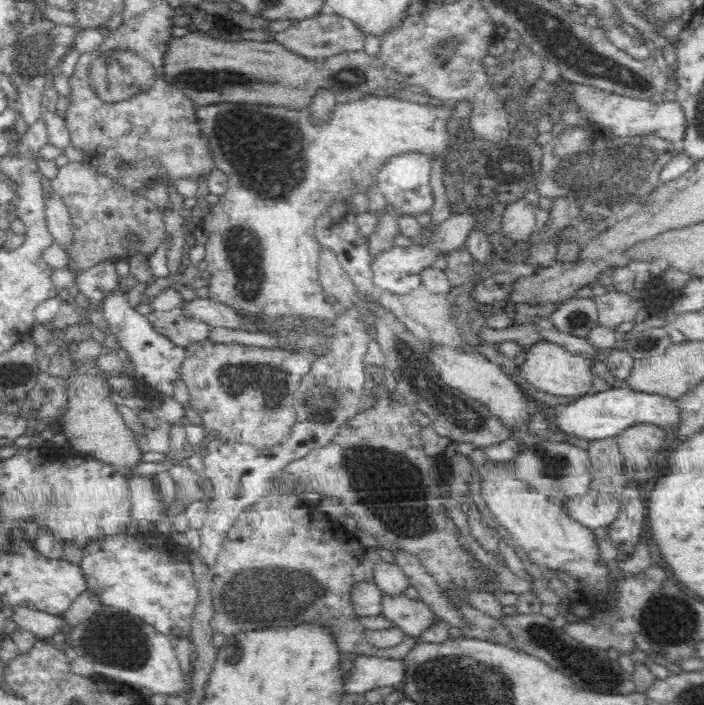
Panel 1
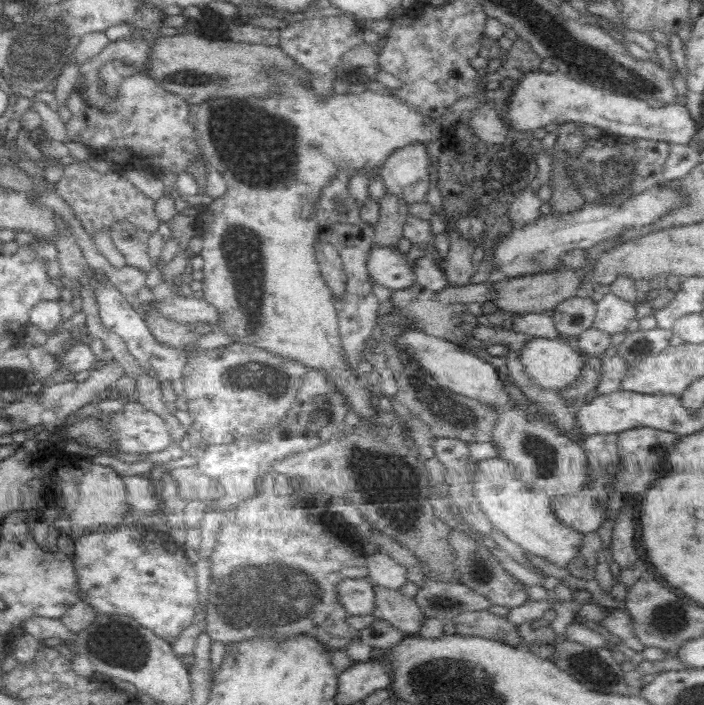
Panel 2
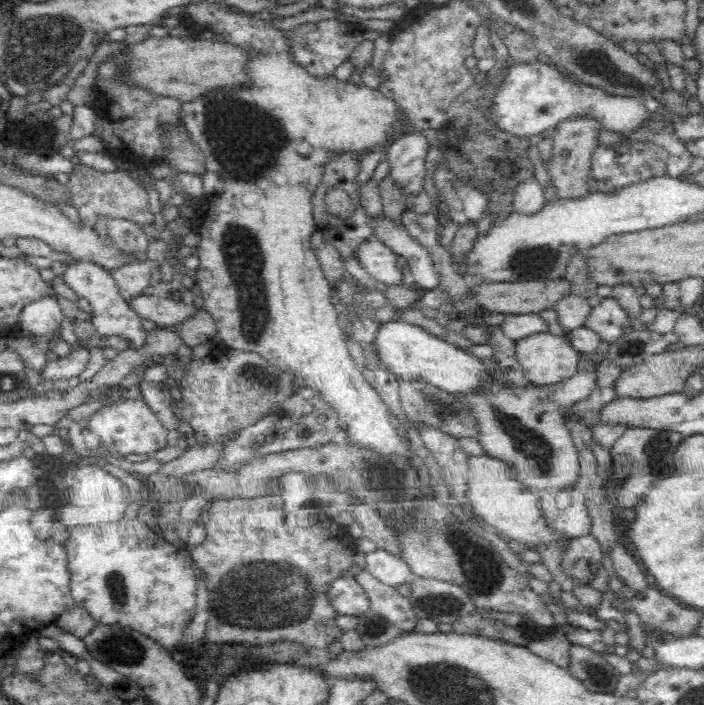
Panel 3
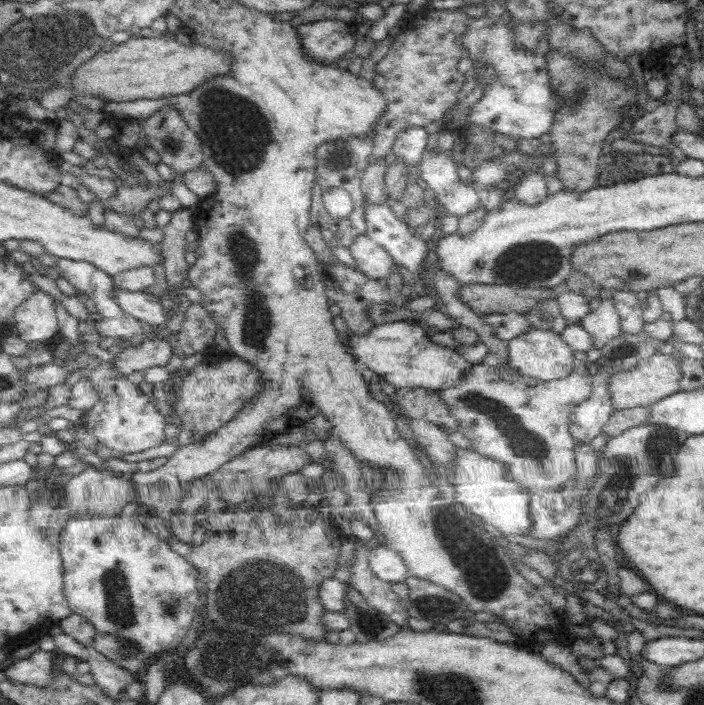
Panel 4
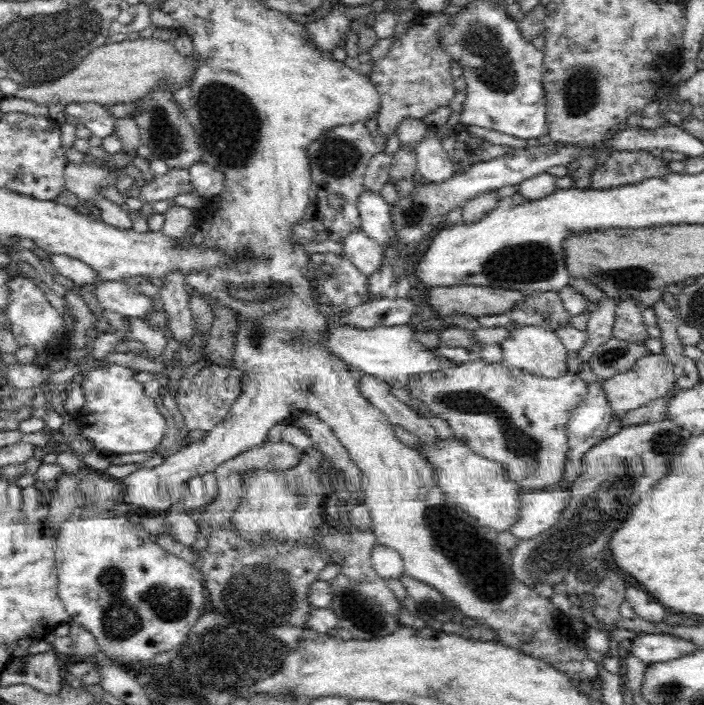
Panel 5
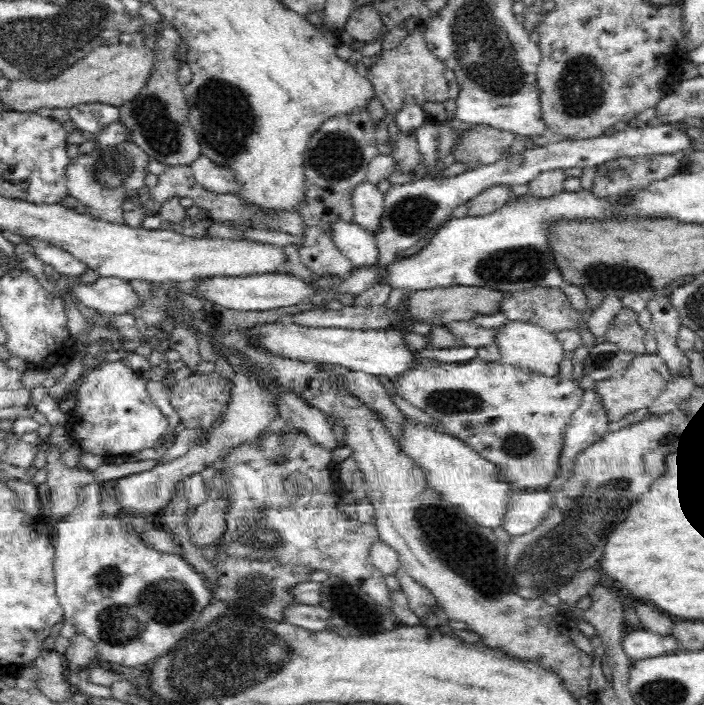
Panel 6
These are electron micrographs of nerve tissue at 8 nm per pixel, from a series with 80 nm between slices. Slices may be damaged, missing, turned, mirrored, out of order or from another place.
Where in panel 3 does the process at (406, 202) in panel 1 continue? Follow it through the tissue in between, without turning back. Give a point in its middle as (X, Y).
(408, 154)

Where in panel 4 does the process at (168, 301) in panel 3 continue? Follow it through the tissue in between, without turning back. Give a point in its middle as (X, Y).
(145, 308)

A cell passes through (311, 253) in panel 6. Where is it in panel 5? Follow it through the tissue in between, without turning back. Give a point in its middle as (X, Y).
(342, 284)

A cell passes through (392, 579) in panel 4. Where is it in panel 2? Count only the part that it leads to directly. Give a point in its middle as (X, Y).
(385, 572)

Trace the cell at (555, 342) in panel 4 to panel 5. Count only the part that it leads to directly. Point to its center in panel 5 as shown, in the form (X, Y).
(538, 351)

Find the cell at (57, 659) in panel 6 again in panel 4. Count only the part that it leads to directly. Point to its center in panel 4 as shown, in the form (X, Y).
(36, 670)

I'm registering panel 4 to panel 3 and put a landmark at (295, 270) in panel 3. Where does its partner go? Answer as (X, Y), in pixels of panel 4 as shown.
(295, 270)

